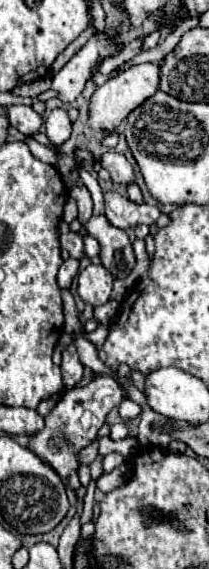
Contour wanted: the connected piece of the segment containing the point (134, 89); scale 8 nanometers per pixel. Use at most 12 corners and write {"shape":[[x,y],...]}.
{"shape":[[134,65],[96,87],[88,125],[114,131],[156,93],[160,67]]}

